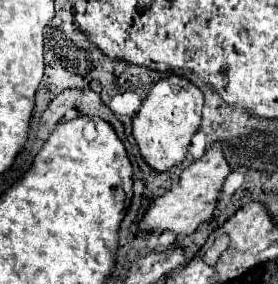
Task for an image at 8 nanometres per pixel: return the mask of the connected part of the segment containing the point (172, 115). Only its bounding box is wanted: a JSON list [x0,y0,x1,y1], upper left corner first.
[132,75,204,173]

